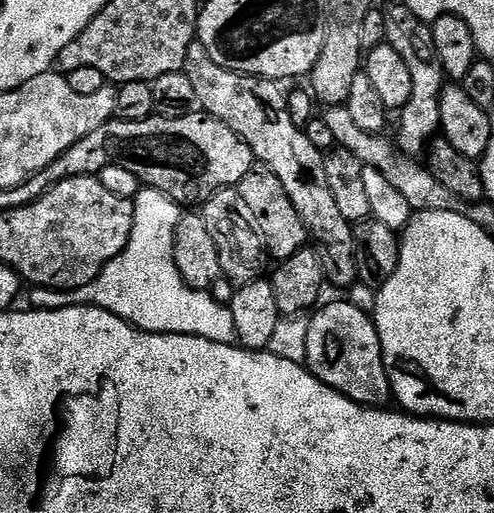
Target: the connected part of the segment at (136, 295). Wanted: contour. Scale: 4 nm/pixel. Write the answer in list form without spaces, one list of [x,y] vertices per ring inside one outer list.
[[[143,188],[139,190],[138,195],[132,200],[134,203],[134,223],[132,224],[132,236],[128,240],[128,244],[124,248],[124,252],[120,252],[120,256],[116,256],[111,262],[100,272],[100,276],[96,276],[96,280],[92,280],[92,284],[84,284],[84,288],[79,290],[50,290],[46,286],[35,286],[29,292],[29,305],[35,310],[59,310],[60,308],[68,308],[69,306],[98,306],[102,310],[112,312],[116,316],[120,316],[125,322],[130,323],[138,330],[147,330],[150,334],[195,334],[198,338],[204,340],[212,340],[216,344],[228,344],[229,346],[237,343],[236,324],[232,321],[232,312],[229,305],[218,303],[209,290],[193,290],[186,281],[180,276],[180,268],[176,268],[176,260],[174,259],[174,233],[176,232],[176,224],[181,220],[184,213],[183,207],[173,202],[171,198],[164,192]]]

